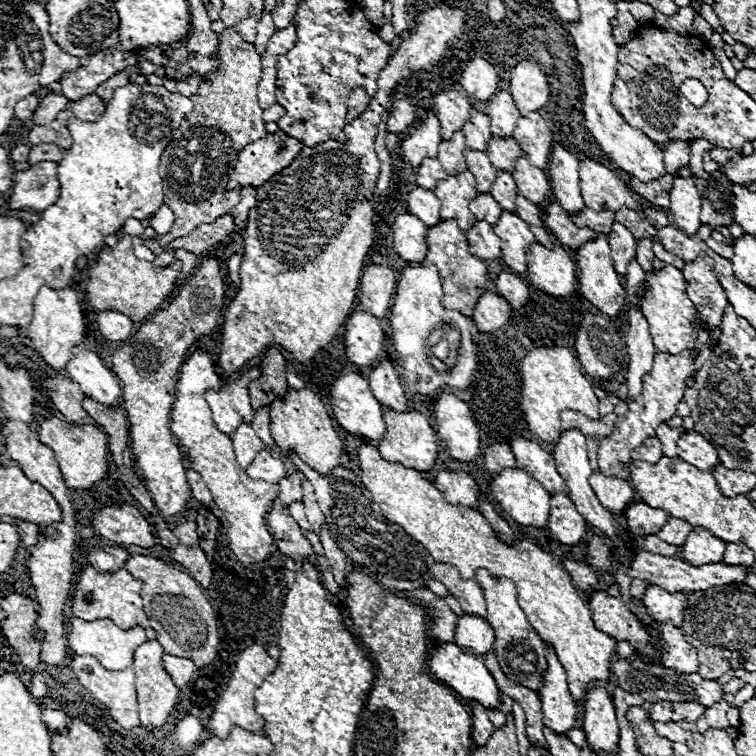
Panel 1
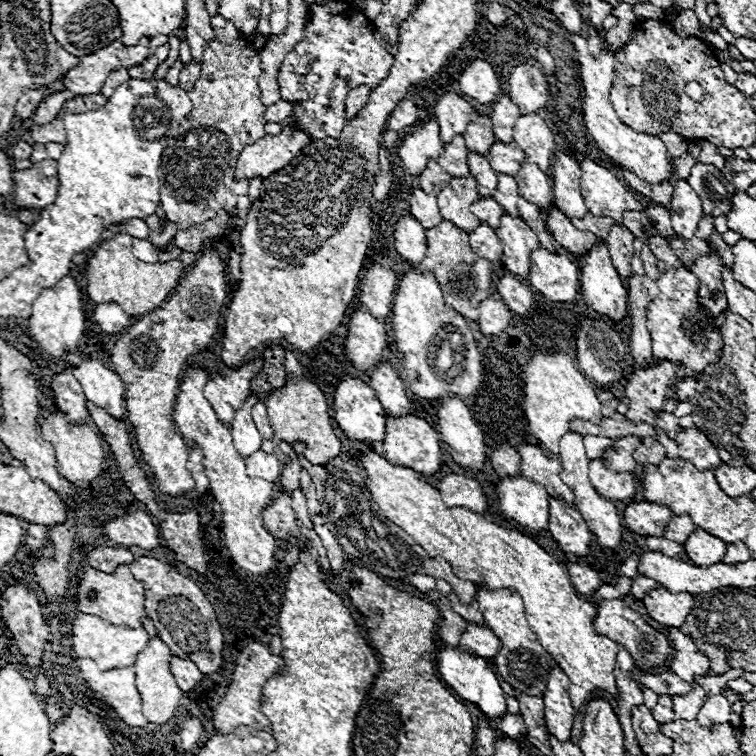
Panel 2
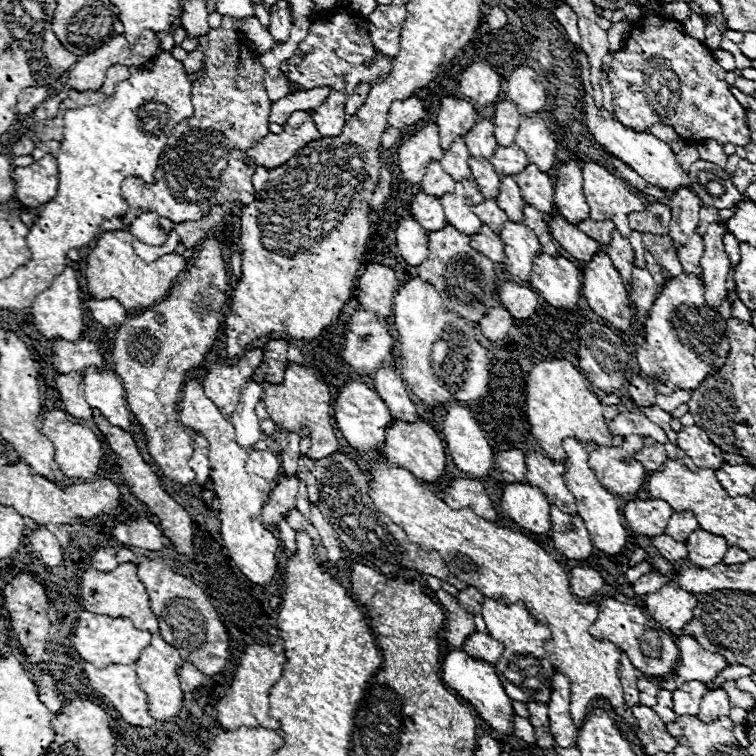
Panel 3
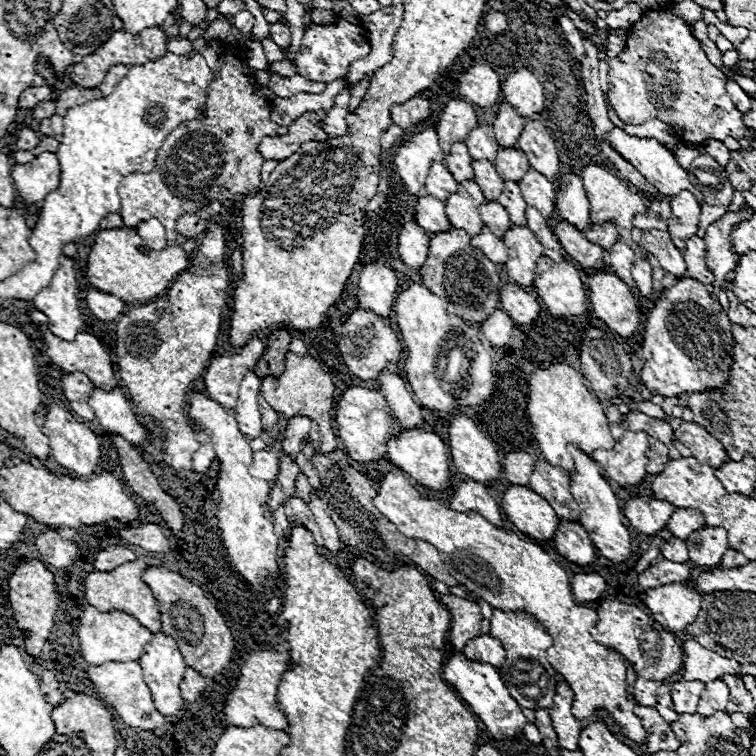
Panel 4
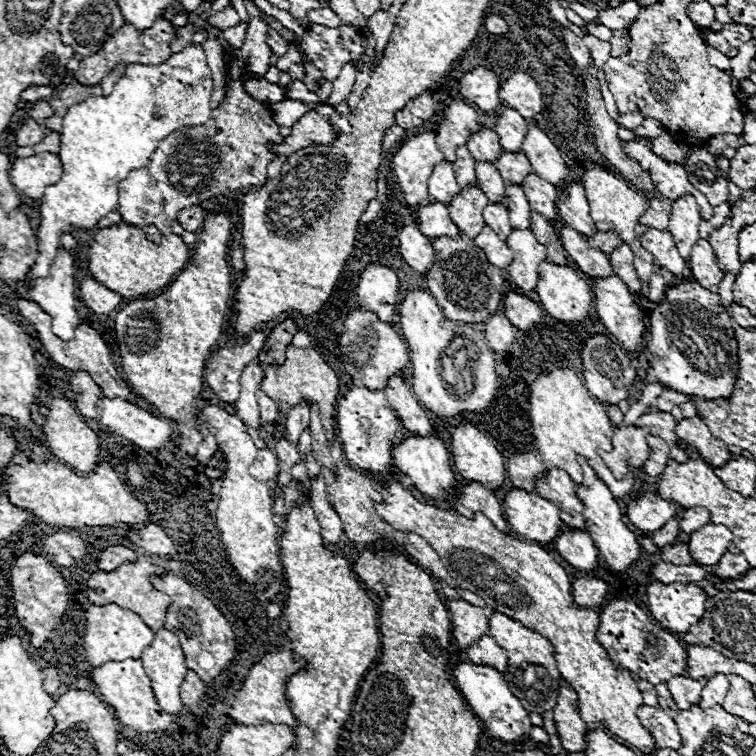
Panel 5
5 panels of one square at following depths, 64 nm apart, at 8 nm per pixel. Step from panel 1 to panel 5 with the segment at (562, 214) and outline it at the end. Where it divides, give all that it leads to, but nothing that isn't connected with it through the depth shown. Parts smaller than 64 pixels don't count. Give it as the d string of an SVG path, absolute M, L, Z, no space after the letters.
M570 226L560 228L560 242L564 244L566 252L572 256L572 260L578 264L578 268L596 278L596 276L610 276L612 274L612 266L608 256L602 250L596 250L588 244L586 236L576 232Z

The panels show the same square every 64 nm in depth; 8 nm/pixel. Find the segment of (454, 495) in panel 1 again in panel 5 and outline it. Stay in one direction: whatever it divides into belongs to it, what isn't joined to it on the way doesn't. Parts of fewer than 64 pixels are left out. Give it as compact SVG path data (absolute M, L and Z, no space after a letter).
M470 482L468 486L462 488L462 492L454 504L454 510L460 512L462 516L474 516L476 512L482 512L498 530L510 532L508 524L504 520L502 504L488 488L484 488L478 482Z

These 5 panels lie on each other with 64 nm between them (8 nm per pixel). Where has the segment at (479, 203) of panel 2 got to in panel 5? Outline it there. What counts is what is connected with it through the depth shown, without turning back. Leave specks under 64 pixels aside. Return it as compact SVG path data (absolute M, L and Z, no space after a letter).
M488 204L482 210L482 214L484 214L486 226L494 228L494 232L498 232L498 236L502 236L502 240L506 240L506 236L512 232L508 210L502 204Z

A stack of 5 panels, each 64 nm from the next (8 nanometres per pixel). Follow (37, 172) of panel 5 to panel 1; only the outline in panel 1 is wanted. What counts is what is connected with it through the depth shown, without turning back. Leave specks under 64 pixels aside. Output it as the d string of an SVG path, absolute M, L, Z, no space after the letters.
M42 162L24 172L16 172L8 206L12 210L32 210L42 214L60 196L56 168L56 162Z

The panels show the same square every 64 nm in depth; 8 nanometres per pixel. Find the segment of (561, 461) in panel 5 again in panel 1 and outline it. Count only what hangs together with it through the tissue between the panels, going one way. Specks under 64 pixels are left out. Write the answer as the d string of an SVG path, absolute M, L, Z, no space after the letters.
M540 346L526 352L520 364L522 370L522 412L534 434L544 442L556 444L560 438L560 410L578 410L596 420L598 398L594 396L592 382L584 376L578 358L564 346Z

